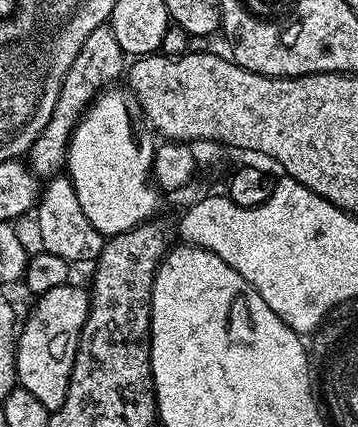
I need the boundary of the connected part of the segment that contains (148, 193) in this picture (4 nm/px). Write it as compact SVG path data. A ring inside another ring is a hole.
M119 87L104 89L75 124L65 166L81 210L107 239L150 222L154 218L151 216L159 209L161 197L160 190L152 184L156 138L141 120L143 108L135 94L127 87L115 88Z

